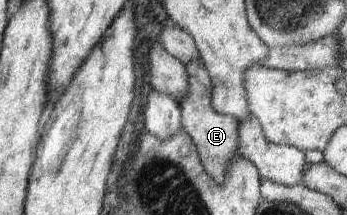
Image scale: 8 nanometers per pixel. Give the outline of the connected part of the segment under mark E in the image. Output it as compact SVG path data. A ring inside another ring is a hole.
M201 59L191 60L186 67L188 73L188 95L185 94L178 101L180 107L182 129L195 144L199 159L206 172L220 184L225 177L226 165L230 157L238 155L238 123L235 118L220 114L212 106L212 83L208 71Z

